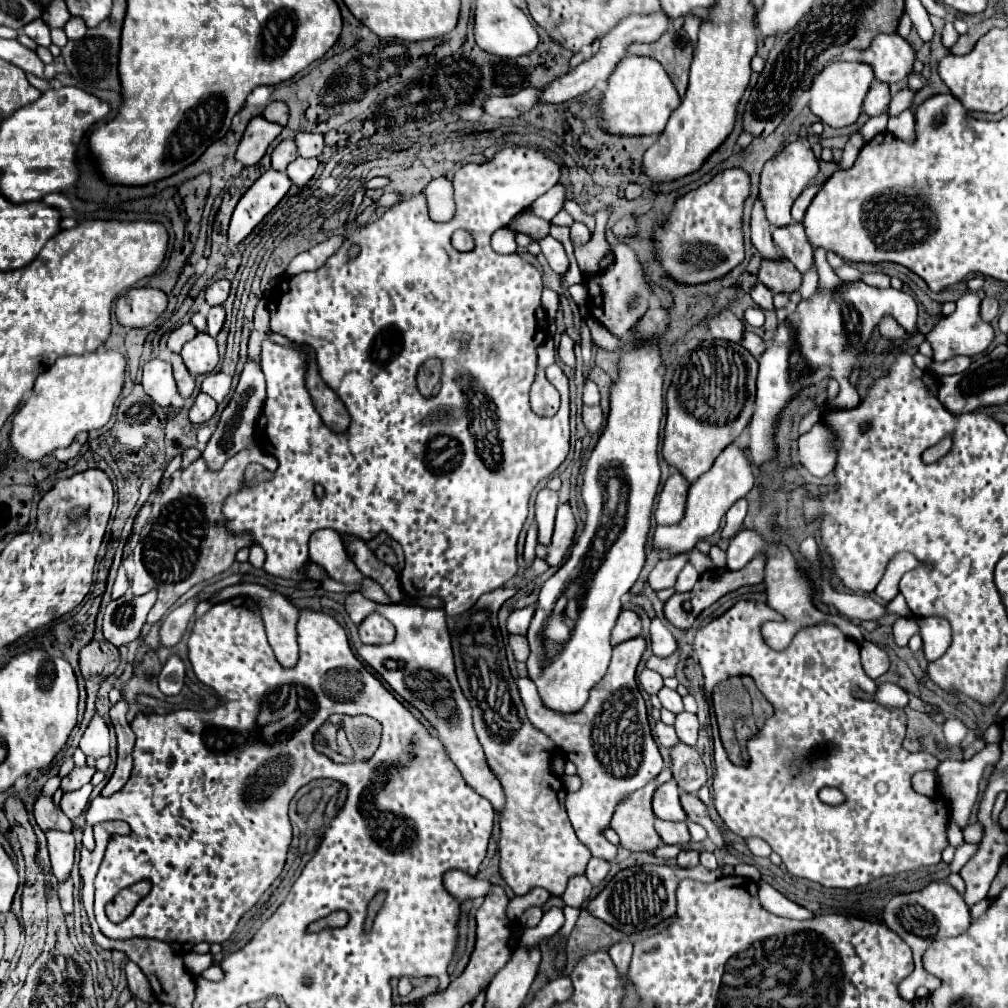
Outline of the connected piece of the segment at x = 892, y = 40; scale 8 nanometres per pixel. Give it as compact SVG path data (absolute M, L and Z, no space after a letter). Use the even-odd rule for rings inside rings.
M878 34L870 48L860 56L866 64L872 64L874 76L880 82L900 82L904 80L914 66L916 52L900 34Z

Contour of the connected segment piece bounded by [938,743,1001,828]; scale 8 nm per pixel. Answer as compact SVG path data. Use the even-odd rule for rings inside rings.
M998 743L987 744L974 754L970 760L962 762L942 762L938 766L940 784L946 790L946 798L950 802L950 818L960 828L968 826L968 818L972 814L972 806L978 796L978 784L989 766L994 766L1001 755Z

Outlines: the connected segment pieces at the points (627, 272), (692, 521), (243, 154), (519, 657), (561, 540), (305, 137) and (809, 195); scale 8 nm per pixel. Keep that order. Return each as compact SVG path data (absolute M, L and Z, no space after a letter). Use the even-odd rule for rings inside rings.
M618 244L614 248L614 266L610 266L608 270L604 270L602 274L596 274L594 278L586 278L588 284L588 309L591 316L594 316L600 324L604 324L612 334L616 337L626 339L628 337L628 328L640 318L640 314L644 314L648 310L648 298L652 296L652 288L642 272L642 266L636 258L636 254L624 246ZM630 294L638 296L638 302L630 308Z
M736 442L728 444L716 458L714 466L706 474L702 474L694 484L690 484L684 520L674 526L658 526L654 532L654 546L658 550L668 550L672 554L692 550L698 540L712 536L720 528L720 520L728 512L728 508L736 500L744 498L752 490L752 486L754 486L754 474L752 464L748 460L748 448L738 446Z
M256 116L250 120L240 146L236 150L236 160L242 162L244 166L256 164L268 150L270 142L282 132L282 126L276 122L266 120L264 116Z
M510 636L510 648L514 652L516 662L526 662L528 654L530 654L530 646L526 636Z
M564 502L564 504L558 506L554 536L552 536L552 542L548 546L548 558L546 558L546 562L550 566L558 566L562 562L562 558L566 556L568 548L574 542L574 534L576 534L576 518L572 514L570 502Z
M298 132L296 134L296 146L298 154L304 158L314 158L322 154L324 148L324 138L322 134L312 134L312 132Z
M810 186L810 188L806 188L806 190L796 198L796 202L794 202L794 206L792 206L792 218L794 218L794 222L802 222L804 212L806 212L808 204L812 202L812 198L816 196L816 192L818 192L818 186Z

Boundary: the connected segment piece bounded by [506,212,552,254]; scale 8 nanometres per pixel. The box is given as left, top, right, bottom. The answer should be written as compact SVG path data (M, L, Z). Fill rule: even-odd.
M522 212L522 214L518 214L516 218L512 218L506 228L508 228L508 230L518 230L518 232L530 236L532 242L530 242L530 246L528 246L528 252L530 252L530 254L538 254L538 252L540 252L540 240L550 234L550 226L552 226L552 222Z

